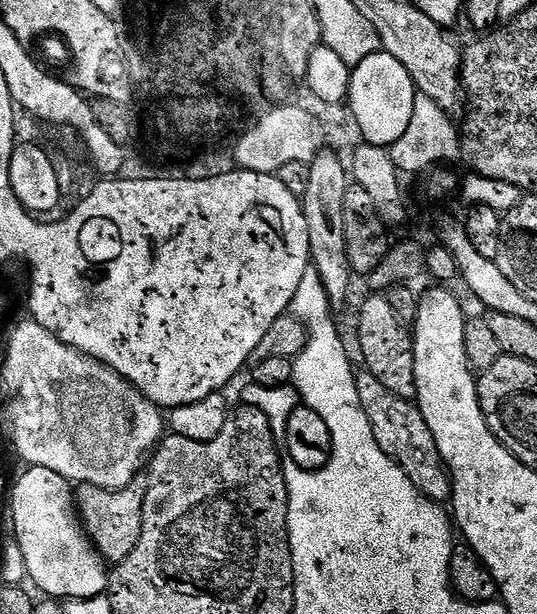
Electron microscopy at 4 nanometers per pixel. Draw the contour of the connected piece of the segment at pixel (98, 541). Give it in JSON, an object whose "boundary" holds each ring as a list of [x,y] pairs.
{"boundary":[[[82,484],[76,486],[75,504],[81,523],[89,535],[89,540],[106,562],[122,561],[127,559],[127,555],[131,555],[131,551],[135,551],[135,543],[139,543],[141,534],[144,502],[144,488],[136,484],[128,485],[125,489],[104,489]]]}

